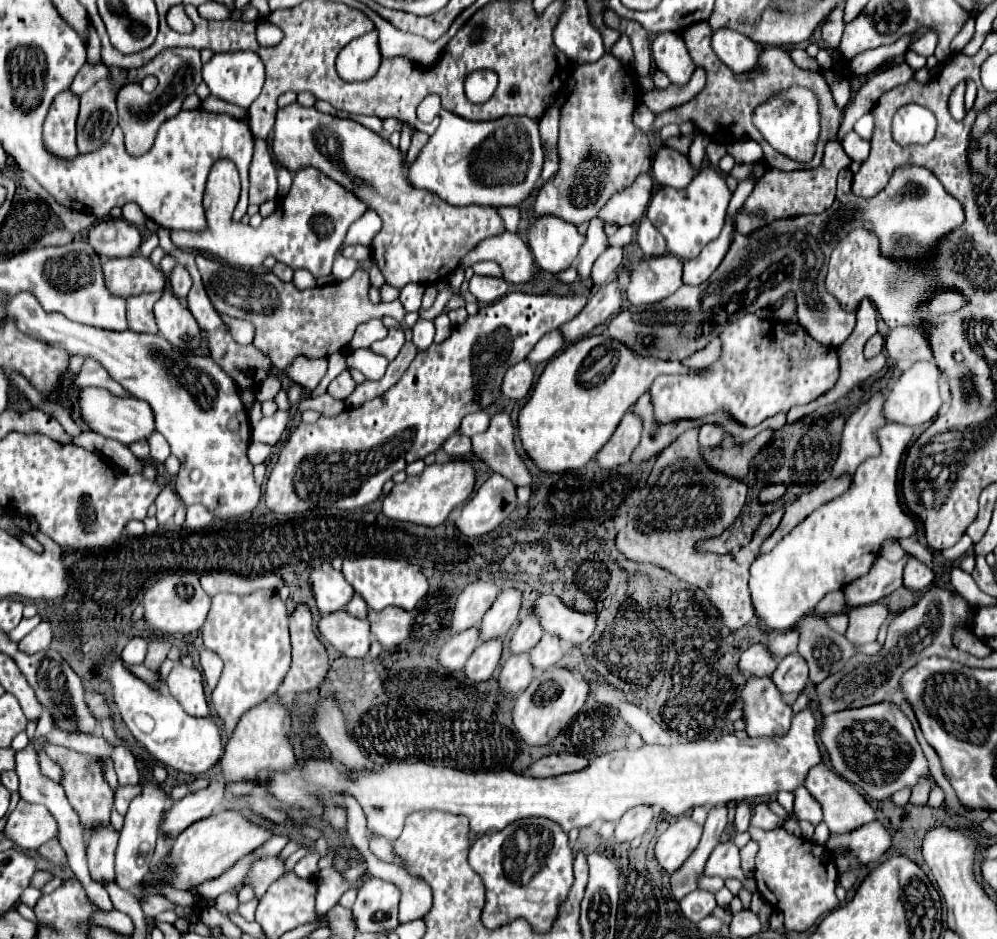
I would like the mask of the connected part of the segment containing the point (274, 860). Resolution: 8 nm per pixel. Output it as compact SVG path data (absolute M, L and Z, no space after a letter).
M263 857L255 859L243 879L245 887L251 887L255 891L255 899L261 899L269 885L277 881L285 873L285 859L281 857Z

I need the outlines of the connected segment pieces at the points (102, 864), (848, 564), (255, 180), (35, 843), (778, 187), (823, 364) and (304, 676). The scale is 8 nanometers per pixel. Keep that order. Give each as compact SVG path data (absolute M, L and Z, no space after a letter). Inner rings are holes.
M99 827L93 831L87 845L87 865L93 881L107 885L115 883L115 849L119 835L111 827Z
M887 423L879 431L879 443L881 453L877 457L865 459L857 473L853 475L851 487L835 497L831 503L823 503L817 507L811 515L807 515L791 533L787 533L769 553L759 555L751 565L751 579L749 589L753 595L753 607L755 617L761 619L761 625L765 625L767 631L787 631L791 629L803 615L807 615L829 591L837 591L851 581L863 577L869 573L873 561L879 555L881 545L885 539L901 539L911 537L917 531L917 519L911 513L905 513L901 507L899 489L899 468L905 449L909 447L913 439L915 427L901 425L901 423Z
M255 139L253 163L249 169L249 204L261 205L277 197L277 169L267 143Z
M21 799L1 833L21 849L37 849L45 841L57 837L57 823L45 807Z
M833 139L825 147L825 155L823 155L823 161L819 167L809 170L796 170L793 173L779 171L779 169L767 169L765 175L757 181L755 189L751 191L751 195L745 201L745 203L759 203L761 209L765 211L765 217L753 217L749 213L741 213L737 219L737 229L741 233L749 233L749 231L755 231L757 227L763 227L767 221L771 223L773 219L797 217L797 215L807 215L807 213L823 213L835 201L837 173L849 165L851 165L849 155L843 151L843 147L837 143L837 139ZM799 177L801 177L801 181L805 181L801 185L801 189L799 189Z
M745 315L719 337L723 341L723 355L715 365L707 367L703 377L661 375L655 379L649 393L659 423L703 417L725 409L737 421L751 427L777 413L788 413L793 405L805 405L837 381L839 361L835 349L817 343L801 327L785 327L775 319L761 321L755 315Z
M299 603L295 607L295 611L291 613L291 617L289 617L289 631L291 631L291 643L293 643L293 663L291 663L291 669L289 669L285 681L277 689L279 697L285 697L289 693L303 693L303 691L315 689L323 681L323 677L327 675L327 669L329 669L327 649L321 643L317 629L313 627L311 609L305 603Z

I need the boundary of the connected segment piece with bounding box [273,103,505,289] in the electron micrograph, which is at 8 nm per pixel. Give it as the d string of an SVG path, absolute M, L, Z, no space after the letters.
M299 103L287 105L277 111L273 153L289 171L301 167L323 171L381 217L383 227L371 241L371 257L383 273L385 283L395 289L401 289L411 281L421 285L439 283L459 267L459 259L463 259L481 239L505 233L505 223L495 207L459 209L439 197L433 197L433 203L425 207L425 193L415 189L407 179L413 157L351 119L327 115Z

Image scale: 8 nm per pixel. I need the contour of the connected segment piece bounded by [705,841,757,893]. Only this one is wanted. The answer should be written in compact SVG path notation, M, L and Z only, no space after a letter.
M733 841L719 843L713 849L713 853L709 855L707 865L705 865L705 875L721 877L721 879L737 877L747 889L751 889L751 893L757 893L753 879L745 877L745 873L741 871L741 865L739 865L739 847Z

